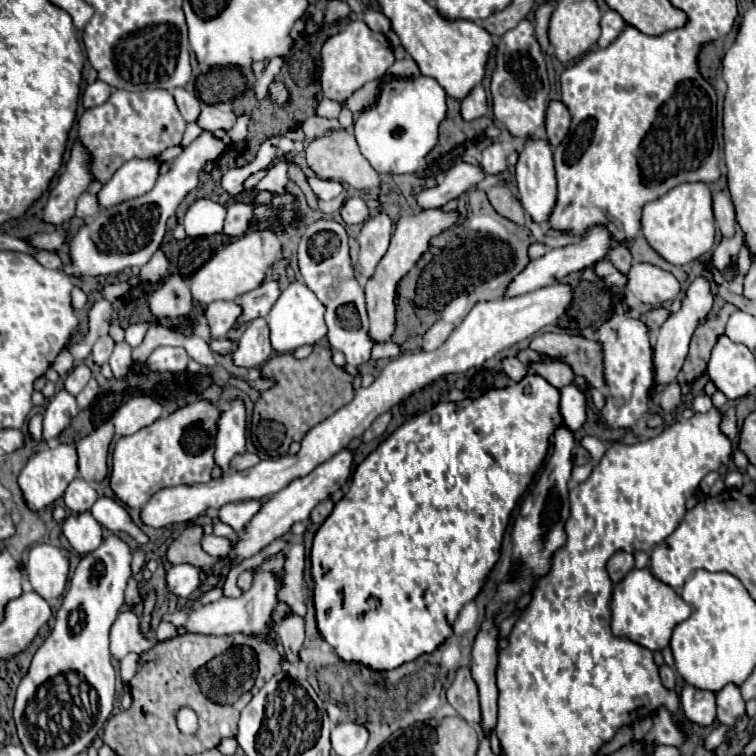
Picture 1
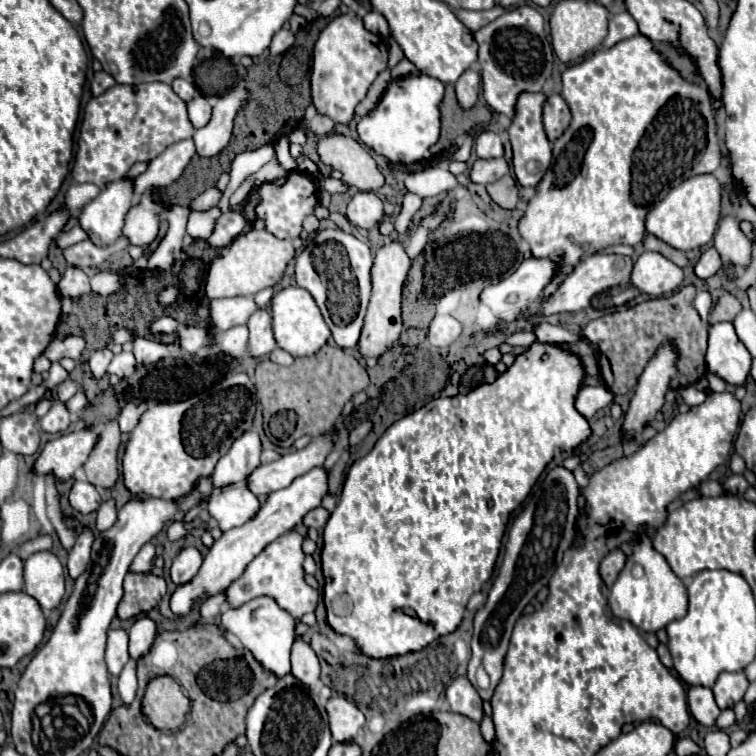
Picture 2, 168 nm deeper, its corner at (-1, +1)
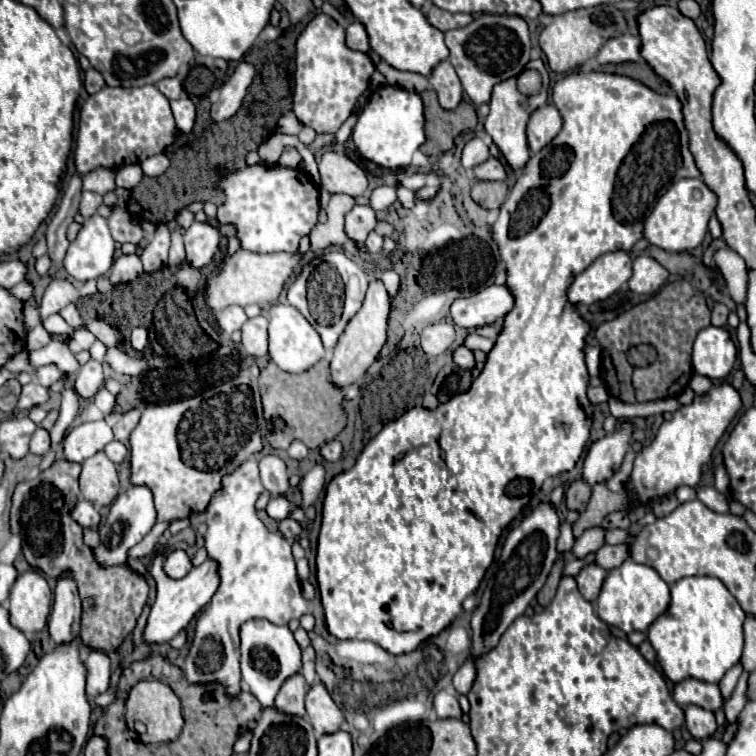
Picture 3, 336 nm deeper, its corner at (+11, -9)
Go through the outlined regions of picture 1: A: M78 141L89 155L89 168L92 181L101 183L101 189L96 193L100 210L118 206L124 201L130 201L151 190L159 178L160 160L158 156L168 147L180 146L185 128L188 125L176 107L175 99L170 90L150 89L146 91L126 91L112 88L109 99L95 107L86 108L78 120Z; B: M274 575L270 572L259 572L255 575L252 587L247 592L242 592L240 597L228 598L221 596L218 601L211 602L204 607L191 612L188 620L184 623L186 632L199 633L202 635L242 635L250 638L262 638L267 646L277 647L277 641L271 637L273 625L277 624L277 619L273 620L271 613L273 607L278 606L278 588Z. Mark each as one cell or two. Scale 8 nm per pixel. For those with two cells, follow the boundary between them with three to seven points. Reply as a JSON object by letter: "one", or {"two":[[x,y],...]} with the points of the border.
{"A":{"two":[[157,157],[130,158],[102,184]]},"B":"one"}

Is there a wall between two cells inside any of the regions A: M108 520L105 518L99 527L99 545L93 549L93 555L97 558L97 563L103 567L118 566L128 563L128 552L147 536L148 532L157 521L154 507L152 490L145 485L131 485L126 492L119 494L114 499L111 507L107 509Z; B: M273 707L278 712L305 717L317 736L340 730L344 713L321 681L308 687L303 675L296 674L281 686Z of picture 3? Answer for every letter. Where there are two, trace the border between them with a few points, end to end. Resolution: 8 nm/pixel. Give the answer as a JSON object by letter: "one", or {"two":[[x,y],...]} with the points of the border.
{"A":"one","B":{"two":[[307,686],[304,697],[306,717]]}}

